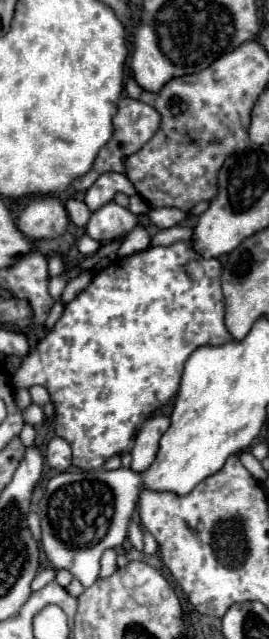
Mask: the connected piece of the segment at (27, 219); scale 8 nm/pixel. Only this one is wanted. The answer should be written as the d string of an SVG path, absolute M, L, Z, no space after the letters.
M51 195L33 197L17 219L17 227L29 239L55 239L63 235L67 223L69 217L63 203Z

